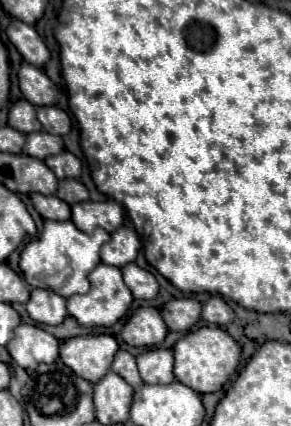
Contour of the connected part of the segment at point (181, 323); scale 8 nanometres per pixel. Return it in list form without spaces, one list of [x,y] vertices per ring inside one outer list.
[[[172,298],[162,306],[162,318],[168,330],[188,330],[200,318],[202,304],[194,298]]]

